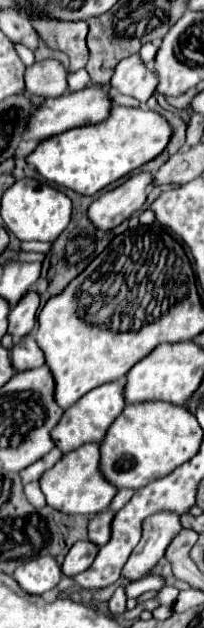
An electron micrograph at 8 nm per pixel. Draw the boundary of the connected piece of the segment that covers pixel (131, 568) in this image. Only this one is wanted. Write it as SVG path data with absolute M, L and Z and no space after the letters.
M153 513L153 515L149 515L143 521L143 537L141 537L139 545L135 547L135 551L131 553L129 561L125 563L121 575L127 577L129 581L135 581L135 579L145 577L147 571L153 569L155 563L163 557L165 549L169 547L169 543L173 541L173 537L179 533L179 529L181 529L181 515L179 513Z

